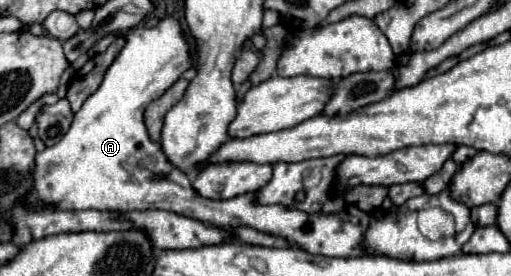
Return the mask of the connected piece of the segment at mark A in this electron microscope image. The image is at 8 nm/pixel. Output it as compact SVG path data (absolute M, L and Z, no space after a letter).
M165 17L159 21L157 27L135 27L125 35L127 43L105 73L105 79L101 87L83 103L83 107L75 113L73 125L67 131L67 135L53 147L45 147L41 153L35 155L33 163L33 189L29 189L19 203L23 203L29 209L45 209L45 207L57 207L63 211L79 211L79 209L97 209L97 211L147 211L147 209L163 209L173 211L197 221L203 221L207 225L217 227L253 227L261 233L277 235L287 239L291 245L297 245L311 255L325 255L325 257L361 257L367 255L367 249L363 247L365 233L369 229L369 213L361 211L357 205L347 205L345 209L337 213L305 213L299 209L289 209L285 205L261 205L257 201L257 195L245 193L237 195L233 199L215 201L201 197L193 185L189 183L189 177L173 167L169 159L165 157L159 143L151 141L143 123L143 113L149 103L159 99L181 75L191 67L189 61L189 45L183 39L181 25L173 17Z

